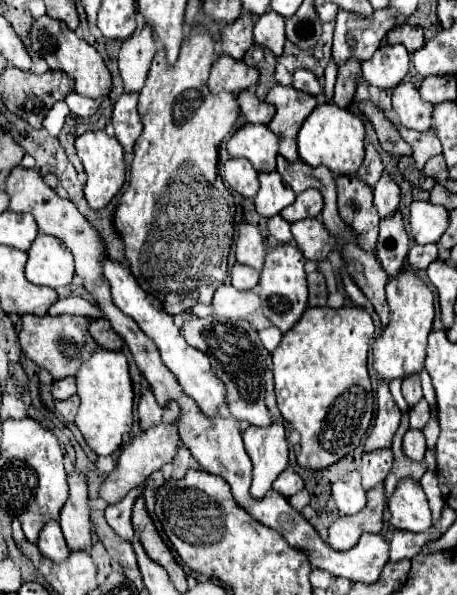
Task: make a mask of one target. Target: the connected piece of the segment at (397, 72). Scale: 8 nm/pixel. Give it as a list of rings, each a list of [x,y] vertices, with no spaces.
[[[387,44],[377,48],[373,58],[365,60],[363,64],[363,78],[381,90],[397,86],[407,72],[409,72],[409,52],[401,44],[395,46]]]

